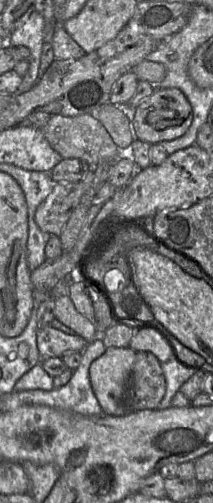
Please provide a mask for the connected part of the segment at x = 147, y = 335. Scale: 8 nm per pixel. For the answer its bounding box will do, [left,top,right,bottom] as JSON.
[129,327,175,363]

